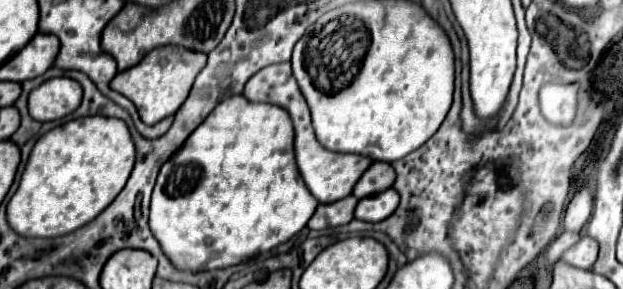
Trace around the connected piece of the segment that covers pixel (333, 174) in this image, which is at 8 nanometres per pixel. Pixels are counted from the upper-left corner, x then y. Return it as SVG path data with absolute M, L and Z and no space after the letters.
M305 138L305 158L297 158L297 166L299 172L309 188L309 192L321 202L321 204L329 204L329 202L337 202L345 196L351 194L355 182L361 178L361 174L369 168L371 160L365 156L357 156L357 154L339 154L339 152L329 152L325 150L317 138Z

